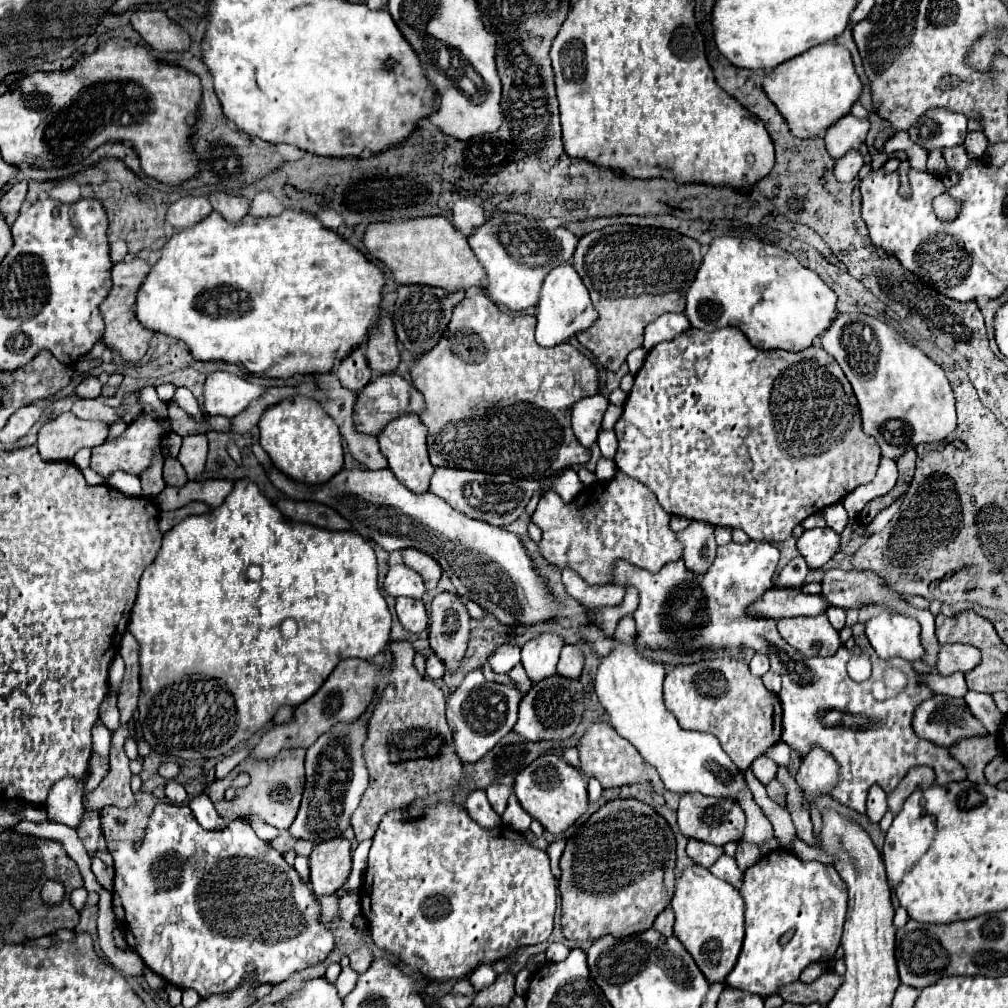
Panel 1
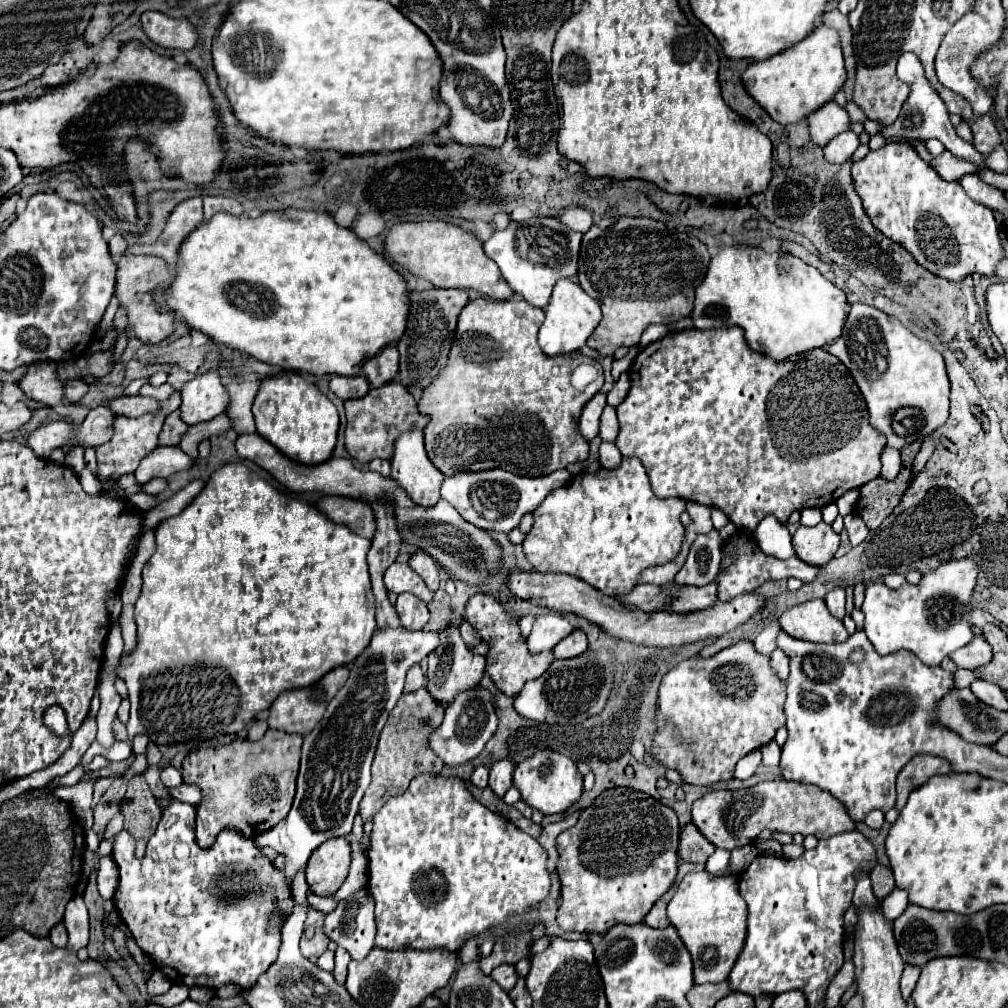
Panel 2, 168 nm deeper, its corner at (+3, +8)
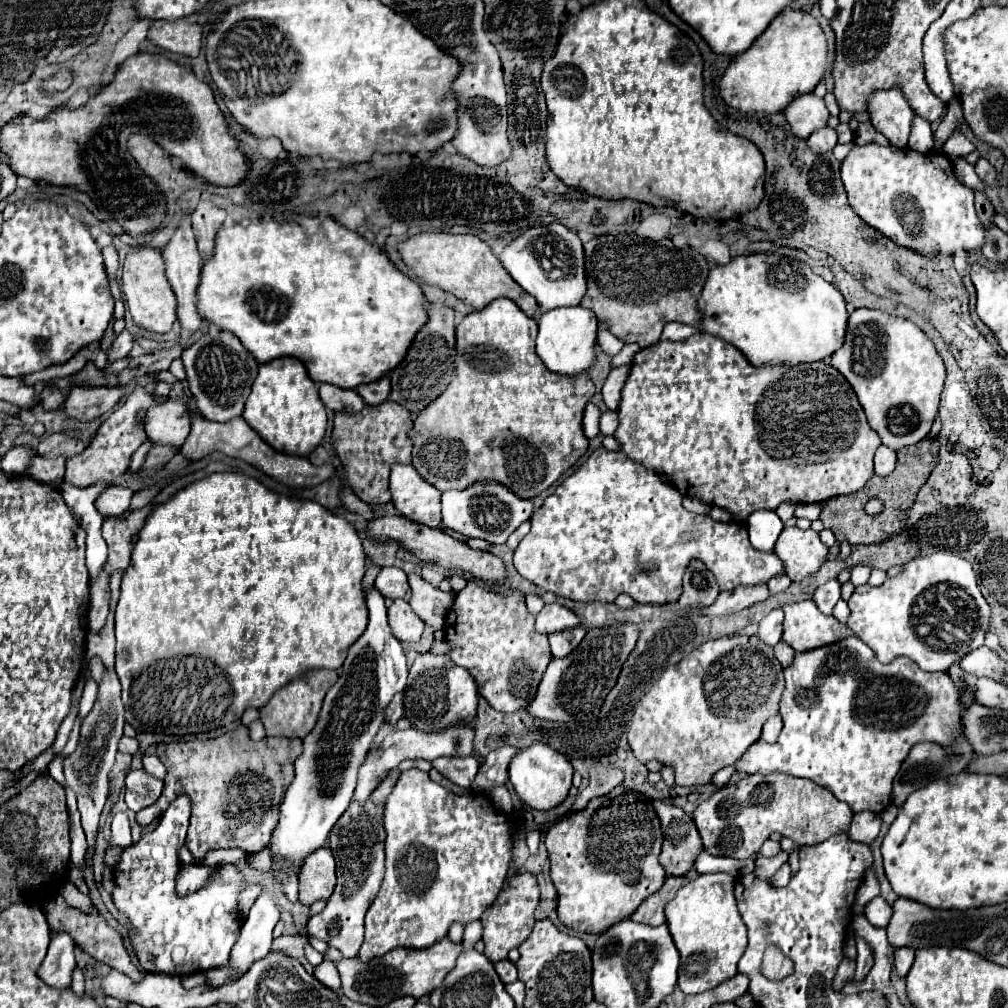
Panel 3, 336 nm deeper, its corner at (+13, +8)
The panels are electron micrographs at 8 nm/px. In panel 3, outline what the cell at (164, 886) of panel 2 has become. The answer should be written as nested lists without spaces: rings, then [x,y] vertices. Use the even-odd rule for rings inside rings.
[[[181,796],[173,800],[161,814],[157,826],[143,834],[137,844],[123,848],[119,862],[113,866],[113,904],[127,922],[129,942],[141,968],[177,978],[191,974],[175,972],[207,972],[229,964],[231,948],[235,946],[243,924],[237,898],[247,888],[237,864],[221,864],[211,872],[203,888],[185,896],[177,894],[175,882],[181,870],[179,850],[185,844],[190,817],[189,798]]]

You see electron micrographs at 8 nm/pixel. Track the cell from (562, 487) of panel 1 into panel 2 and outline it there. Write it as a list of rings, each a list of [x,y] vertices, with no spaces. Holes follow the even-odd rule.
[[[505,470],[487,472],[463,472],[445,478],[441,486],[441,498],[447,500],[467,522],[489,532],[511,532],[519,526],[525,514],[533,514],[535,508],[547,498],[549,492],[567,484],[571,474],[567,470],[557,470],[541,478],[521,478]]]

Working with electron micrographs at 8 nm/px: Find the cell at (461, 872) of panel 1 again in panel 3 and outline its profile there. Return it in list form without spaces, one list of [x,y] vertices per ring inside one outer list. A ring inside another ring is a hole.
[[[411,768],[405,770],[397,784],[393,786],[389,798],[385,800],[385,810],[383,810],[383,826],[385,826],[385,876],[383,876],[383,884],[381,890],[377,894],[377,898],[373,900],[367,916],[365,916],[365,942],[359,950],[359,958],[361,960],[369,960],[373,956],[383,956],[387,954],[393,946],[407,946],[407,948],[425,948],[435,944],[437,940],[445,938],[449,932],[449,926],[459,922],[459,924],[469,924],[473,920],[479,920],[481,914],[495,902],[495,898],[499,896],[499,888],[503,886],[505,880],[505,864],[509,864],[509,840],[511,840],[511,828],[509,828],[509,818],[505,814],[499,814],[493,804],[489,804],[489,798],[485,796],[457,796],[453,792],[449,792],[447,788],[435,784],[427,772],[419,770],[419,768]]]

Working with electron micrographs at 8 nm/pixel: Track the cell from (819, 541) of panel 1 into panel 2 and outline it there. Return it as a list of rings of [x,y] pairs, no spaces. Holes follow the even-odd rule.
[[[819,522],[813,528],[799,526],[793,534],[793,546],[797,558],[821,568],[835,556],[839,548],[839,536],[825,522]]]

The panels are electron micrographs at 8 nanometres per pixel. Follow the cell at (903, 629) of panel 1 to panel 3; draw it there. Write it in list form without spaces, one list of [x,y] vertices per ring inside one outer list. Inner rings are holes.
[[[935,552],[933,556],[917,558],[905,564],[905,570],[899,576],[887,578],[877,588],[869,584],[857,586],[849,600],[849,610],[851,616],[847,626],[875,652],[883,664],[889,664],[895,656],[907,656],[927,672],[947,672],[947,668],[965,656],[965,652],[979,648],[983,644],[991,616],[989,604],[979,592],[971,562],[951,552]]]

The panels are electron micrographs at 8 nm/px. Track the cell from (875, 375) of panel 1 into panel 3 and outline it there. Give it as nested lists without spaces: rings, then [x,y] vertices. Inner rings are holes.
[[[857,308],[849,316],[843,346],[831,356],[831,366],[837,368],[853,386],[859,402],[863,404],[869,424],[877,430],[885,446],[889,446],[891,450],[899,450],[903,446],[917,444],[921,438],[929,434],[931,424],[937,418],[937,410],[939,410],[939,396],[941,396],[943,380],[945,380],[945,366],[933,342],[913,322],[905,318],[893,318],[881,310]]]

